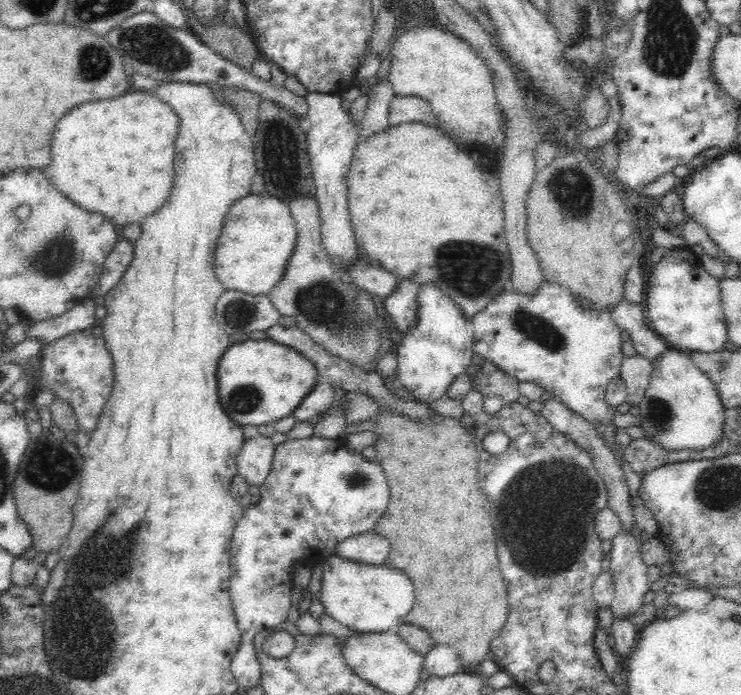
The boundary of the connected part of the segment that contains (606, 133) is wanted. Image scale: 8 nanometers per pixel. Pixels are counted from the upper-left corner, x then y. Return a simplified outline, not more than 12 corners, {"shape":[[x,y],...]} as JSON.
{"shape":[[620,101],[612,107],[604,124],[577,128],[577,137],[588,150],[601,148],[616,136],[622,116]]}

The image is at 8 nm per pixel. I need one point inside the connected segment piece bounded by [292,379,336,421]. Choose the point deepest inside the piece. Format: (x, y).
(319, 400)

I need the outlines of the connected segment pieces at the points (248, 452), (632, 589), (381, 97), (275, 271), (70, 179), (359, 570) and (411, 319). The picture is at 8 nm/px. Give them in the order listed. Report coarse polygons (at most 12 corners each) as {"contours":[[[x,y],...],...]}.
{"contours":[[[269,437],[245,441],[237,472],[249,485],[262,484],[275,446]],[[628,529],[611,538],[610,611],[630,617],[649,597],[641,541]],[[388,81],[373,88],[360,124],[360,140],[388,126],[395,94]],[[250,193],[215,251],[225,290],[268,295],[296,244],[289,203]],[[150,91],[86,102],[48,181],[116,226],[172,188],[177,114]],[[330,554],[319,600],[360,633],[402,625],[414,602],[398,570]],[[400,279],[383,300],[398,330],[418,316],[419,284]]]}

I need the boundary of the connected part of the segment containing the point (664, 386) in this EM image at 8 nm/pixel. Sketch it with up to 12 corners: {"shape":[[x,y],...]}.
{"shape":[[688,352],[651,360],[640,428],[666,449],[706,448],[725,408]]}

